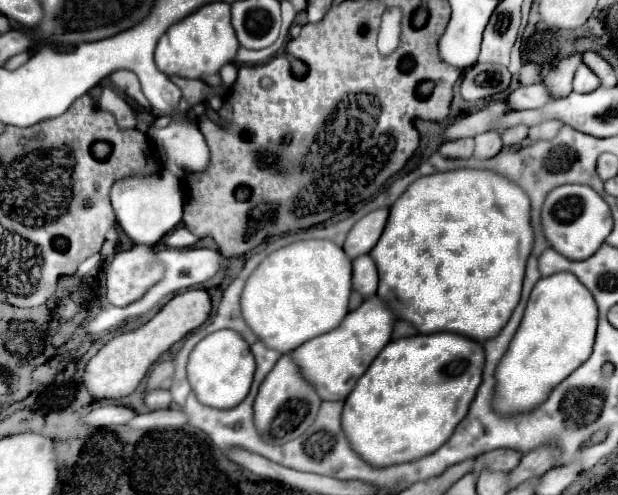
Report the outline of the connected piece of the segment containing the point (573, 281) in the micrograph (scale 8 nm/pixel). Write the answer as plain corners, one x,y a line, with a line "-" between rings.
562,271
542,277
534,285
516,337
496,369
498,385
494,407
504,415
514,415
542,405
554,385
564,381
590,357
596,327
596,301
592,293
576,279
576,275

